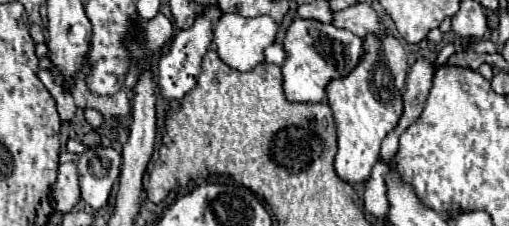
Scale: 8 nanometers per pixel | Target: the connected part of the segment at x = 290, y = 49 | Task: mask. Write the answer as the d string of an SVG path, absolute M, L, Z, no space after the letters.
M295 18L287 28L285 42L287 60L281 66L283 72L283 90L289 102L309 102L319 104L327 100L327 84L337 78L345 78L363 58L363 38L355 36L345 28L337 28L333 24L323 24L317 20Z

